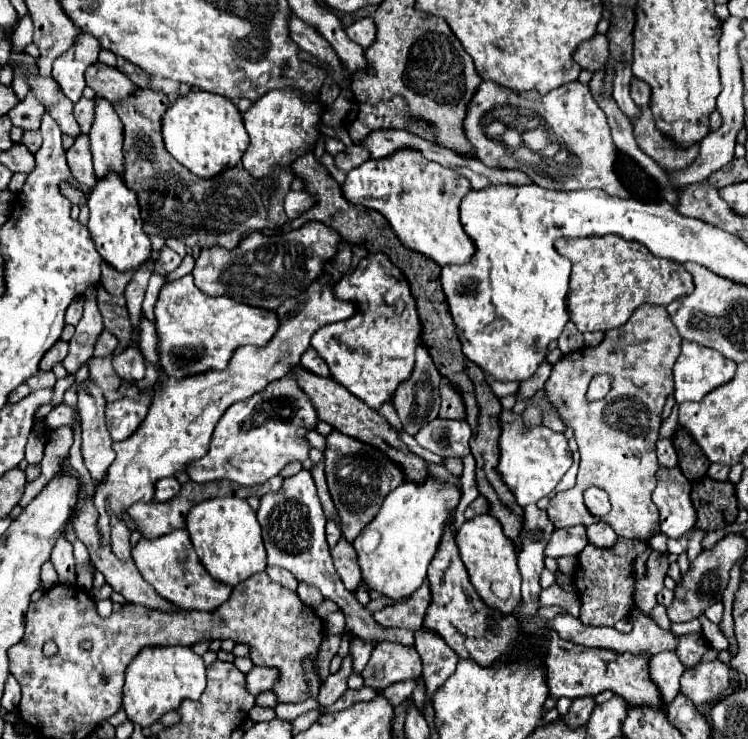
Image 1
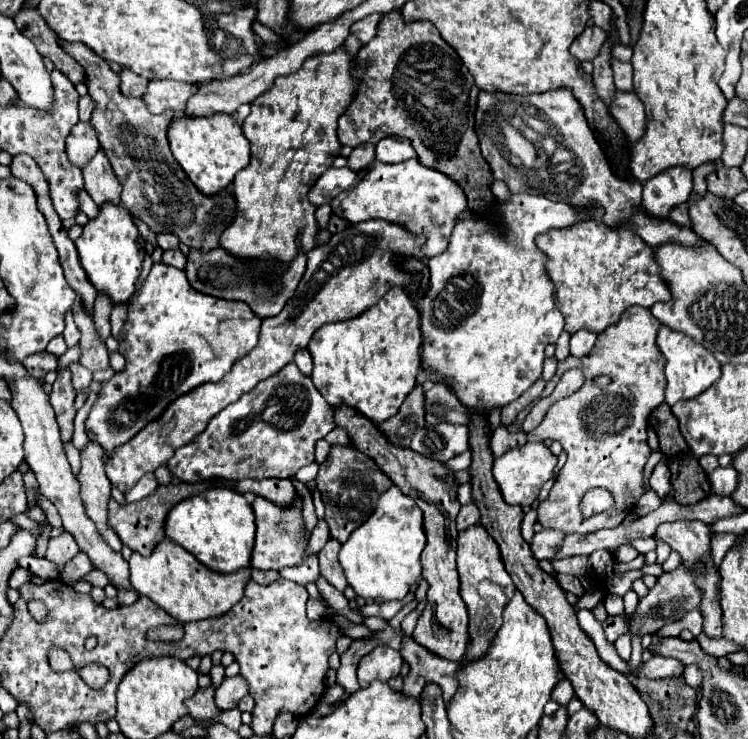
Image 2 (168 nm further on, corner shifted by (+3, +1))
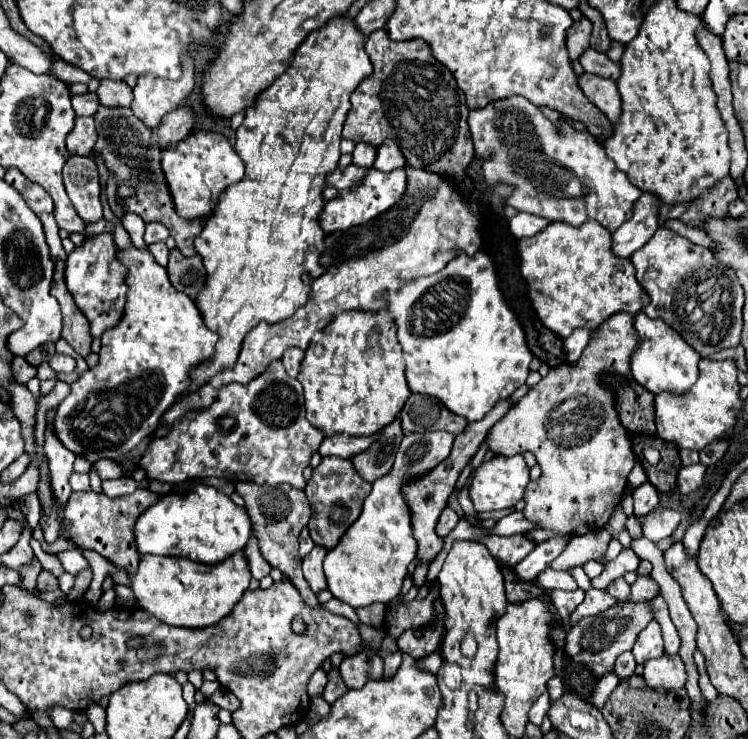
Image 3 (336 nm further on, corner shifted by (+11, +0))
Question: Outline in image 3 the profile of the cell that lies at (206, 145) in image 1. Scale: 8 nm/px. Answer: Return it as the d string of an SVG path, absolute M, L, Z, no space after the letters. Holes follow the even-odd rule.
M194 131L176 145L170 145L162 151L162 167L176 201L176 211L182 217L208 217L220 193L244 177L244 163L234 153L228 137L218 131Z

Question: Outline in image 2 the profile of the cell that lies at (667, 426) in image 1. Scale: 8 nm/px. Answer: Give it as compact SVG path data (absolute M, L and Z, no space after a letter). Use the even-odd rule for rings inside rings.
M660 450L651 452L650 458L648 459L648 461L645 465L644 471L643 471L643 474L644 474L643 481L644 481L646 491L648 491L650 488L649 487L649 478L650 478L655 466L662 460L663 456L664 455Z

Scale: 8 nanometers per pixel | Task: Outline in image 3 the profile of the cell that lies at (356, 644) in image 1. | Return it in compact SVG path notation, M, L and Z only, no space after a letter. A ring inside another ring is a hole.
M332 667L330 673L328 673L328 685L326 685L322 697L324 697L328 703L334 703L334 701L336 701L338 697L342 697L346 691L348 691L348 687L344 685L344 681L342 681L342 677L340 677L338 667Z

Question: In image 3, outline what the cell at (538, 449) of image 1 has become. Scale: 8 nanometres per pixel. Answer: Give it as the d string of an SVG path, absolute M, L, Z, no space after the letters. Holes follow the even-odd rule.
M498 455L492 461L486 461L478 467L476 477L472 481L472 487L470 487L470 497L472 497L478 513L512 509L522 499L528 483L530 483L530 467L526 465L522 455L512 455L512 457Z

